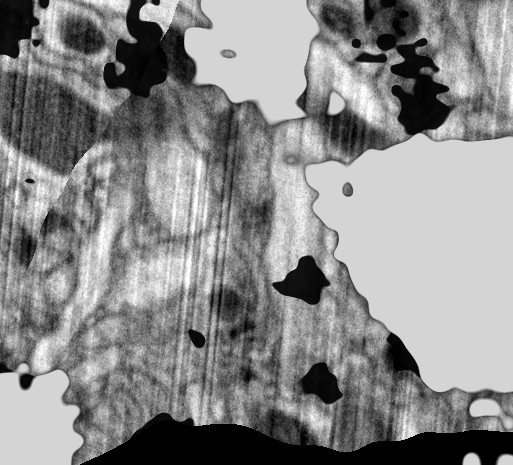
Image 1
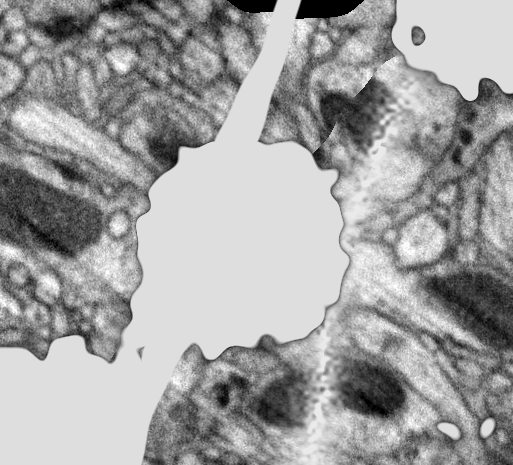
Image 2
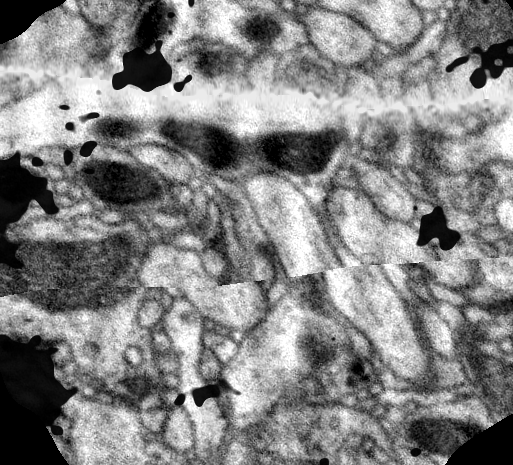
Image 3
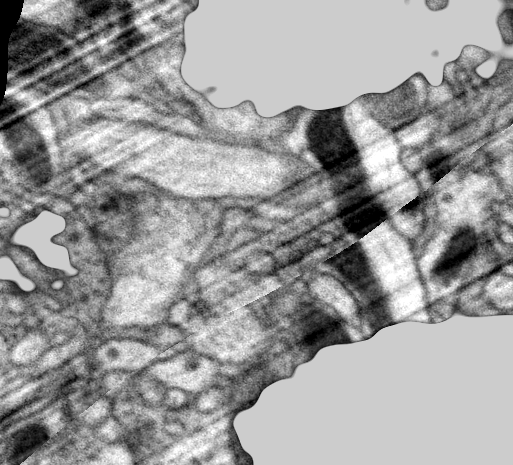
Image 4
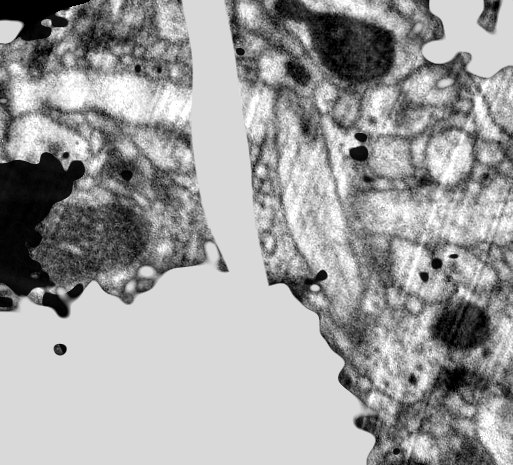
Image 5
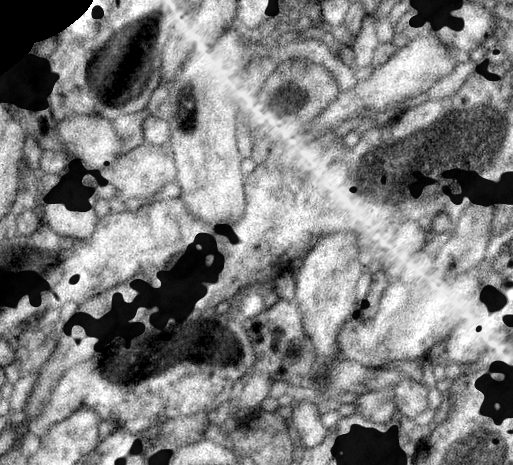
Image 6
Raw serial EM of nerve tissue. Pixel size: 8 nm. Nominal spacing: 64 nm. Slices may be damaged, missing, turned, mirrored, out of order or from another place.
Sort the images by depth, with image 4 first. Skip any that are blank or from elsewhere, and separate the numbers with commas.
4, 3, 1, 5, 6, 2

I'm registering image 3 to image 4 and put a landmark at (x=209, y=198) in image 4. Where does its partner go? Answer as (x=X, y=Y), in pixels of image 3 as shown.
(x=324, y=283)

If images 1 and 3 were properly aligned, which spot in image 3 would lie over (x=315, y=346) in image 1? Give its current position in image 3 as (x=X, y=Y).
(x=424, y=345)

